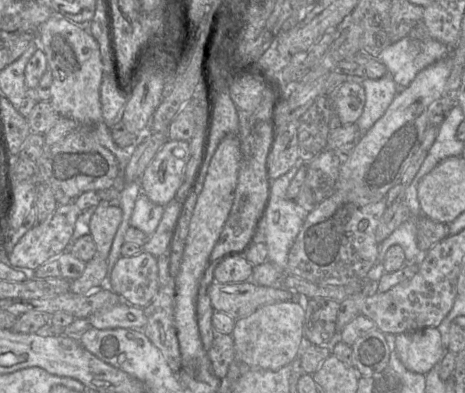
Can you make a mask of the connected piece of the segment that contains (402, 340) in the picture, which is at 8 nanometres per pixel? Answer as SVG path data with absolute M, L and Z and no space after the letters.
M427 327L396 335L395 347L404 367L426 375L443 359L441 333L437 327Z

